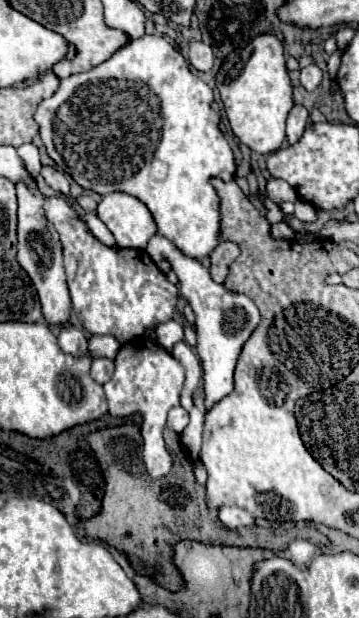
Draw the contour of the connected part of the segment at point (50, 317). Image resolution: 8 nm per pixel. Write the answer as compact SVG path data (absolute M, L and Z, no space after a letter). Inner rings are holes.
M24 182L16 184L18 190L18 264L28 272L40 304L44 322L48 326L62 326L70 322L70 294L66 286L66 274L62 266L62 246L58 240L58 232L46 220L42 210L42 198L34 190L30 190Z

